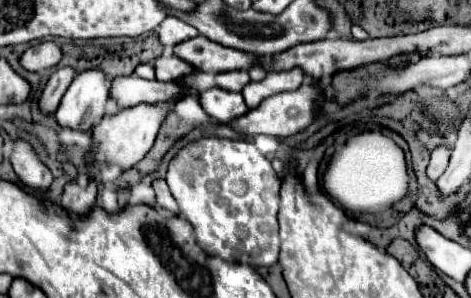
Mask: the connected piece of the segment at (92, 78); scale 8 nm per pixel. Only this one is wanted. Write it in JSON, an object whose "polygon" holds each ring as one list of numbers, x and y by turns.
{"polygon":[[92,67,76,75,54,115,62,127,88,131,104,117,106,99,106,73,98,67]]}

